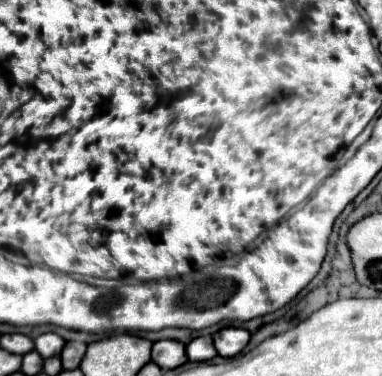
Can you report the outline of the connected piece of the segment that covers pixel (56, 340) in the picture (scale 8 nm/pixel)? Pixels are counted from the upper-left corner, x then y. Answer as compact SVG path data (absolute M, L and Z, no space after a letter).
M44 333L44 335L40 335L36 341L34 341L34 349L44 357L44 359L48 359L48 357L52 357L52 355L60 355L60 351L62 351L62 347L64 347L64 339L60 337L60 335L56 335L56 333Z

